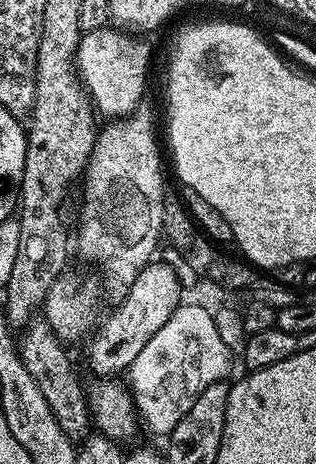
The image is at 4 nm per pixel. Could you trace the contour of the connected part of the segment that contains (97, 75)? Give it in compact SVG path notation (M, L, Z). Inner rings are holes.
M107 25L85 32L78 42L78 51L74 54L78 78L86 88L95 112L99 116L107 115L107 120L113 121L124 115L131 115L143 102L146 74L150 71L150 47L142 39L145 38L131 37L125 30Z

